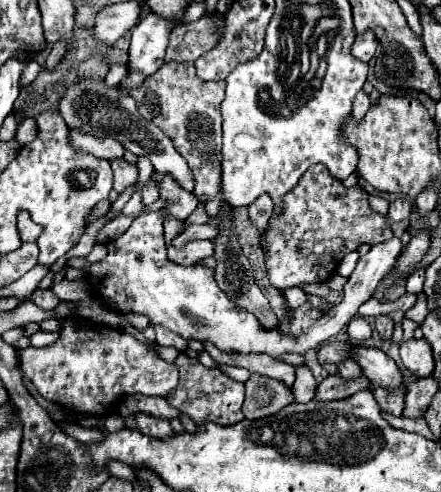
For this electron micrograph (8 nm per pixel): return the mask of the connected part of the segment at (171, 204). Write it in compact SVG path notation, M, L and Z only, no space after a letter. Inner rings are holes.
M154 170L152 180L158 182L160 200L164 200L166 206L158 212L142 212L120 238L106 242L108 254L102 262L90 266L86 264L84 258L70 258L68 264L74 268L84 268L90 276L92 292L96 296L104 296L106 300L112 300L118 310L132 308L132 312L148 316L152 324L162 324L186 340L188 338L196 338L200 342L208 340L224 352L240 352L240 354L266 352L274 360L278 360L284 352L304 354L306 350L316 348L320 342L334 338L352 320L358 306L372 296L376 284L392 270L396 256L400 254L402 248L402 242L396 236L390 238L388 242L372 246L370 252L358 260L354 272L350 274L348 284L344 286L344 300L332 306L308 332L300 334L298 338L290 338L276 330L260 328L258 320L250 312L240 310L230 298L226 298L226 294L218 288L214 280L214 272L210 268L180 266L168 260L164 226L162 226L164 214L170 214L184 222L196 210L198 202L188 190L176 186L176 180L168 178L168 174L156 174Z

